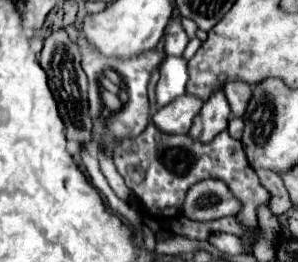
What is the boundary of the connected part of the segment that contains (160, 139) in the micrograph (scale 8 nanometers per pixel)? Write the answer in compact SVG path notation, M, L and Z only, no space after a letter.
M148 123L136 139L120 141L114 149L114 163L128 189L142 201L144 211L158 219L176 217L190 185L210 177L222 179L230 187L230 193L242 203L242 211L238 211L236 219L250 227L250 231L258 229L258 207L270 203L270 193L262 187L256 171L248 165L242 143L232 139L228 131L222 131L210 143L200 143L188 135L166 135Z

